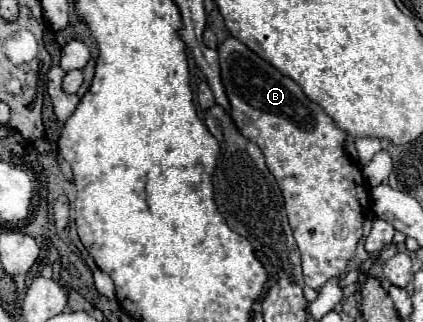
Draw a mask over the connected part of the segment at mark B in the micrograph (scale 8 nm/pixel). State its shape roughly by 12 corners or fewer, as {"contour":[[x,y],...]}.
{"contour":[[237,38],[233,122],[285,198],[305,284],[347,268],[369,210],[347,134]]}

